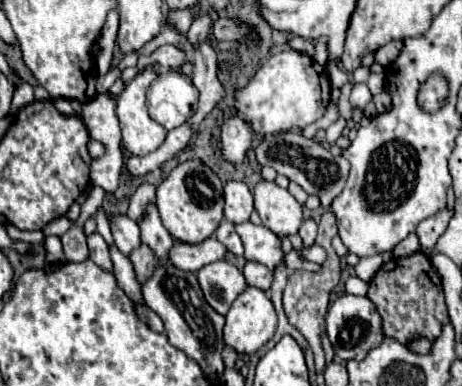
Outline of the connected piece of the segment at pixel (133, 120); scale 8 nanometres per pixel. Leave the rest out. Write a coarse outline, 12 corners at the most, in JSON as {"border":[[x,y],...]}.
{"border":[[138,73],[118,95],[122,143],[132,155],[156,151],[166,129],[150,119],[146,91]]}

